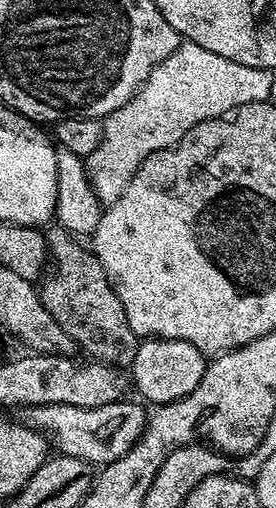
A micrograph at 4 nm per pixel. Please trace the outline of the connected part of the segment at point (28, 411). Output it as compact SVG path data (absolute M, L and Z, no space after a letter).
M116 400L107 406L94 408L62 404L23 408L20 409L19 420L28 428L48 434L58 453L81 459L88 466L104 466L123 458L123 454L127 454L127 450L131 450L145 432L147 412L140 408L140 403L132 404L131 400Z

